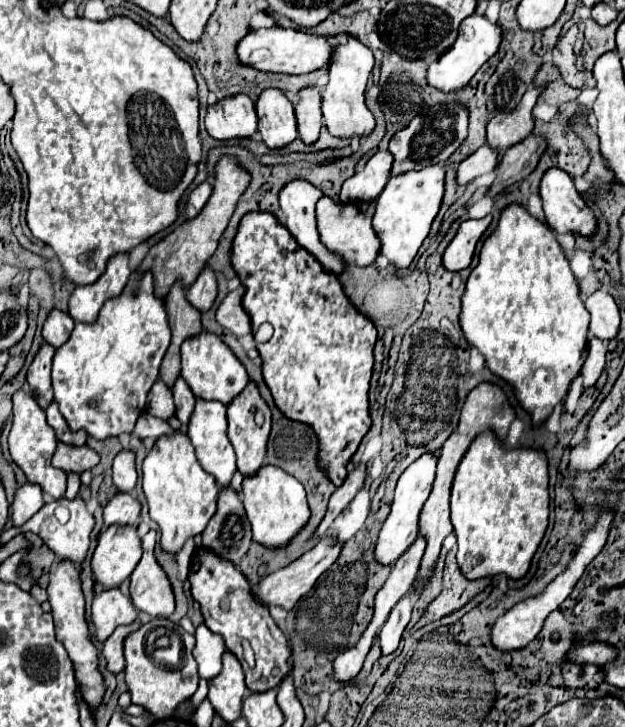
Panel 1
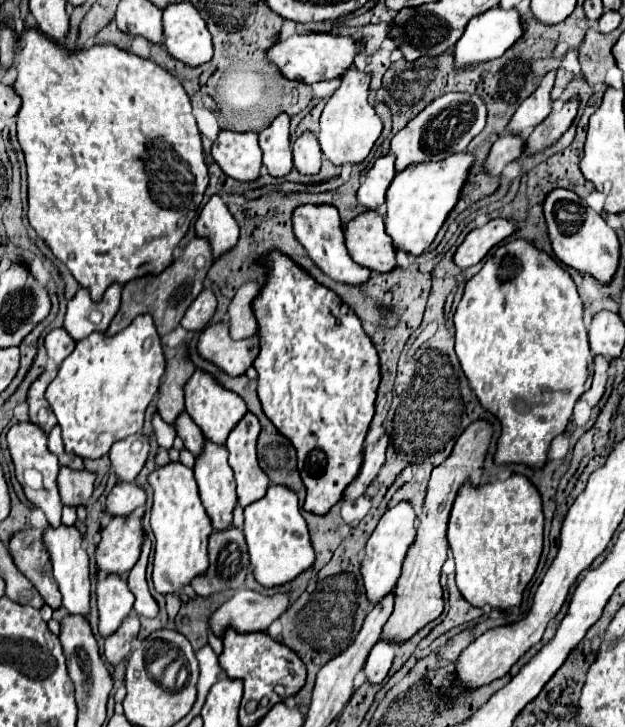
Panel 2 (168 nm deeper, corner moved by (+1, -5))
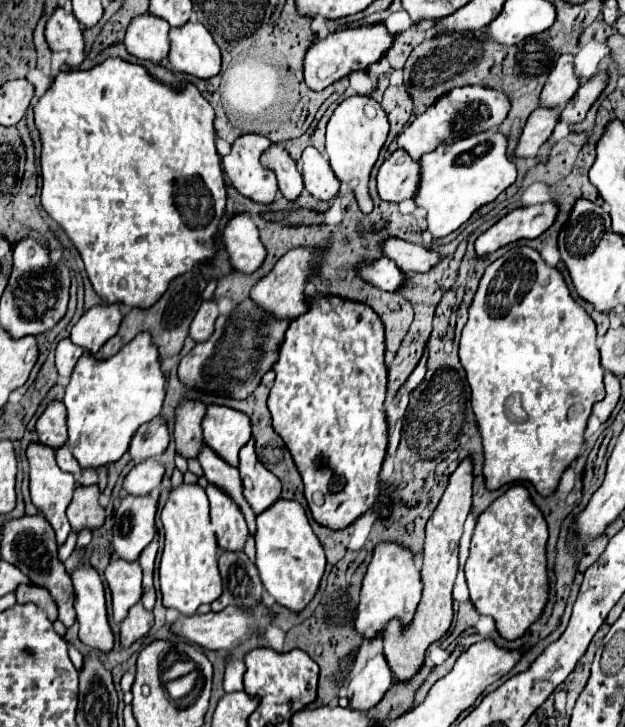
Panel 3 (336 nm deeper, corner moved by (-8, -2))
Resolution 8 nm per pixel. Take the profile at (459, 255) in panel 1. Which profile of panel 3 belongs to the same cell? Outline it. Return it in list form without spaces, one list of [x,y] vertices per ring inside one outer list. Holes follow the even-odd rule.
[[[553,201],[543,205],[513,209],[477,239],[475,243],[477,255],[489,255],[509,243],[539,237],[553,225],[557,211],[559,211],[559,205]]]

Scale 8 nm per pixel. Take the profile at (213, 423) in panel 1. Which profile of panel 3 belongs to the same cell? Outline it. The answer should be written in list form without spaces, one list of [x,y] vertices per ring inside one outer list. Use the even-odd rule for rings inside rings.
[[[209,485],[207,497],[211,503],[211,525],[217,535],[217,545],[221,551],[241,551],[247,541],[245,519],[241,519],[241,511],[233,499],[229,499],[223,491]]]

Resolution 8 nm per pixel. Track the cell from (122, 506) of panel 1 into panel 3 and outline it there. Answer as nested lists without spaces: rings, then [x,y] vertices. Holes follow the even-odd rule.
[[[143,459],[139,461],[125,477],[123,489],[131,495],[147,495],[151,493],[163,479],[165,465],[157,459]]]

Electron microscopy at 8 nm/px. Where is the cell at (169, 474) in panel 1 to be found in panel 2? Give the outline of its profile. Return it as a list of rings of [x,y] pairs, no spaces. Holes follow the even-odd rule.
[[[170,462],[158,466],[148,476],[148,484],[154,490],[154,504],[150,518],[152,532],[156,536],[154,572],[152,572],[154,588],[162,594],[170,592],[180,594],[180,588],[184,584],[190,584],[190,580],[196,574],[202,574],[208,568],[206,544],[212,532],[212,520],[208,520],[208,514],[202,506],[192,468],[184,466],[182,462]]]

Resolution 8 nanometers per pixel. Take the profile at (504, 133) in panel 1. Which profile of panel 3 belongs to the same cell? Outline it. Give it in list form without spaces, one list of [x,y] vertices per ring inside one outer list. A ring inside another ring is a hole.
[[[561,55],[541,91],[541,107],[565,107],[565,103],[571,101],[579,85],[581,81],[573,71],[573,55]]]

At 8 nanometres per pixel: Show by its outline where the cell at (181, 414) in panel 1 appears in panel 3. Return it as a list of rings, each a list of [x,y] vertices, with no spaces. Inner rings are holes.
[[[203,445],[203,451],[199,455],[199,463],[201,463],[203,471],[205,471],[205,479],[211,485],[219,487],[223,493],[227,493],[237,503],[237,507],[245,515],[245,521],[247,521],[247,527],[249,527],[249,535],[255,535],[255,531],[257,531],[255,515],[253,515],[253,509],[249,507],[249,503],[243,497],[243,487],[241,487],[239,471],[235,467],[229,467],[213,451],[209,451],[207,445]]]

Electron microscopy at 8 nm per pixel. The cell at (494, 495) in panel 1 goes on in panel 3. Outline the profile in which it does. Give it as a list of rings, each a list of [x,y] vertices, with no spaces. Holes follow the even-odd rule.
[[[515,485],[479,515],[471,539],[471,555],[465,577],[471,601],[481,615],[495,619],[503,639],[515,641],[541,617],[549,601],[547,577],[547,523],[529,499],[525,487]]]

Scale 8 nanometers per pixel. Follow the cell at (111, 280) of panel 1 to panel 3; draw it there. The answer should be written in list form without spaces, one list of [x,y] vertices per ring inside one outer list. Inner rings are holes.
[[[97,305],[89,309],[71,329],[71,341],[89,353],[97,353],[121,323],[121,305]]]

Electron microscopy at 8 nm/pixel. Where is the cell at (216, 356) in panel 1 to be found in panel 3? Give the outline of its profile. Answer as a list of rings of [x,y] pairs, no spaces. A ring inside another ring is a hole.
[[[209,405],[203,419],[203,435],[211,451],[217,451],[225,463],[237,467],[239,449],[251,439],[251,423],[247,415],[235,409]]]

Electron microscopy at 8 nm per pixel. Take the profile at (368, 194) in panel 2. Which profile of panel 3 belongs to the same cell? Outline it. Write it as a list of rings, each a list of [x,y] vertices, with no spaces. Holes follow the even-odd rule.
[[[397,149],[381,167],[377,173],[377,189],[379,197],[383,201],[401,203],[403,199],[413,199],[421,181],[421,161],[413,161],[405,149]]]

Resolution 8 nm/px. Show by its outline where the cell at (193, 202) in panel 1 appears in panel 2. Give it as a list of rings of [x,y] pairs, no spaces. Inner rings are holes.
[[[218,194],[206,202],[194,228],[198,236],[212,238],[214,258],[218,258],[224,250],[230,250],[238,238],[238,224]]]

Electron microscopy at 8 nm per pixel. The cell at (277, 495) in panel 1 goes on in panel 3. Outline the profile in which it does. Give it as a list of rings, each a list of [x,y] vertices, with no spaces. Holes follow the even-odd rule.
[[[279,499],[273,507],[269,507],[269,511],[265,511],[265,515],[257,517],[257,535],[255,535],[255,543],[257,543],[257,569],[263,581],[263,587],[267,589],[267,593],[283,607],[287,607],[293,613],[303,611],[309,601],[315,597],[321,577],[325,573],[325,553],[321,543],[317,541],[315,533],[311,531],[309,519],[303,511],[303,507],[297,501],[285,501]]]

